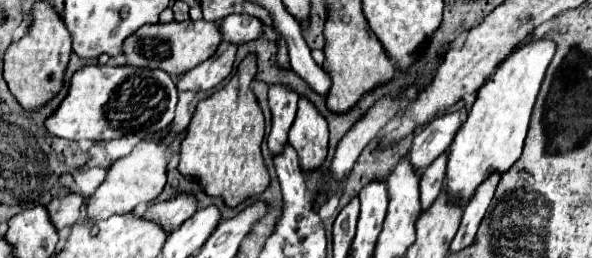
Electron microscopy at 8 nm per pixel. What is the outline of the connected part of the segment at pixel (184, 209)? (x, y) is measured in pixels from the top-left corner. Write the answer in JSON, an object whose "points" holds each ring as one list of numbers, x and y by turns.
{"points":[[178,194,176,198,168,200,168,202,148,206,148,210,144,212,144,220,158,224,164,228,166,234,172,234,194,212,196,212,196,200,192,196]]}

